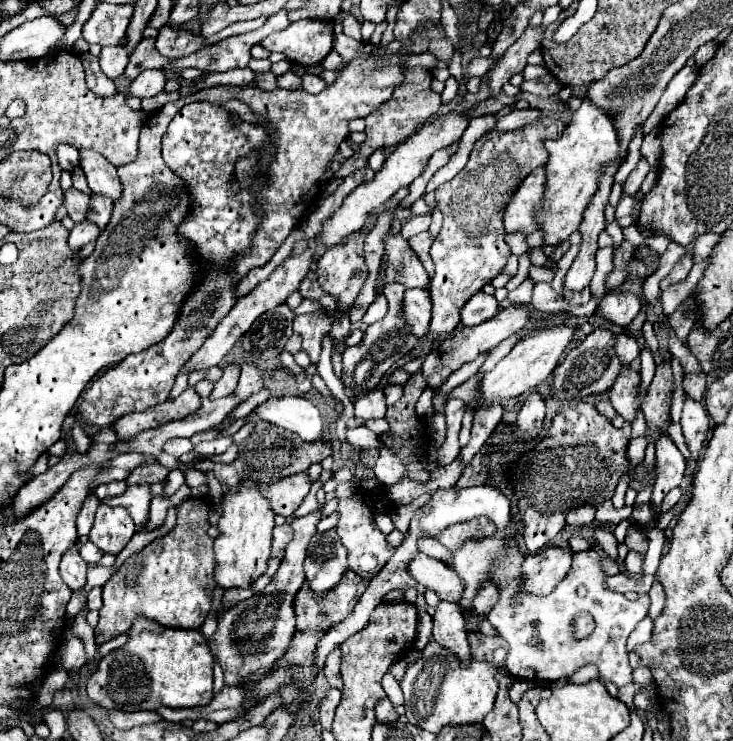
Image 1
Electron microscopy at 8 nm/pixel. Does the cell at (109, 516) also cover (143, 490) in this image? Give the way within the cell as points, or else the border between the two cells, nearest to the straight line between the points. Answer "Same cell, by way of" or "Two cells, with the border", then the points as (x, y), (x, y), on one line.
Two cells, with the border (101, 503), (126, 509), (134, 520), (135, 526)

